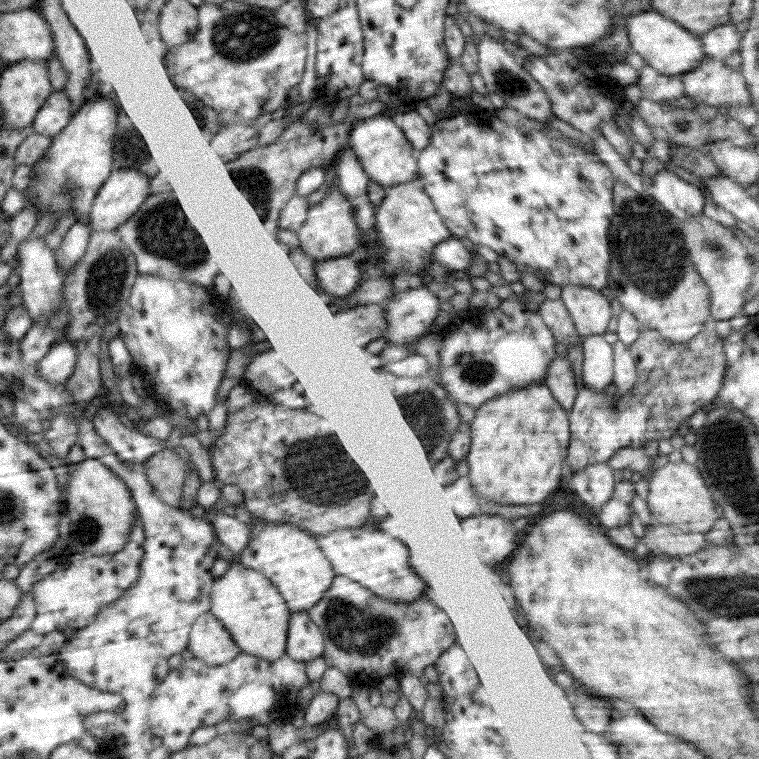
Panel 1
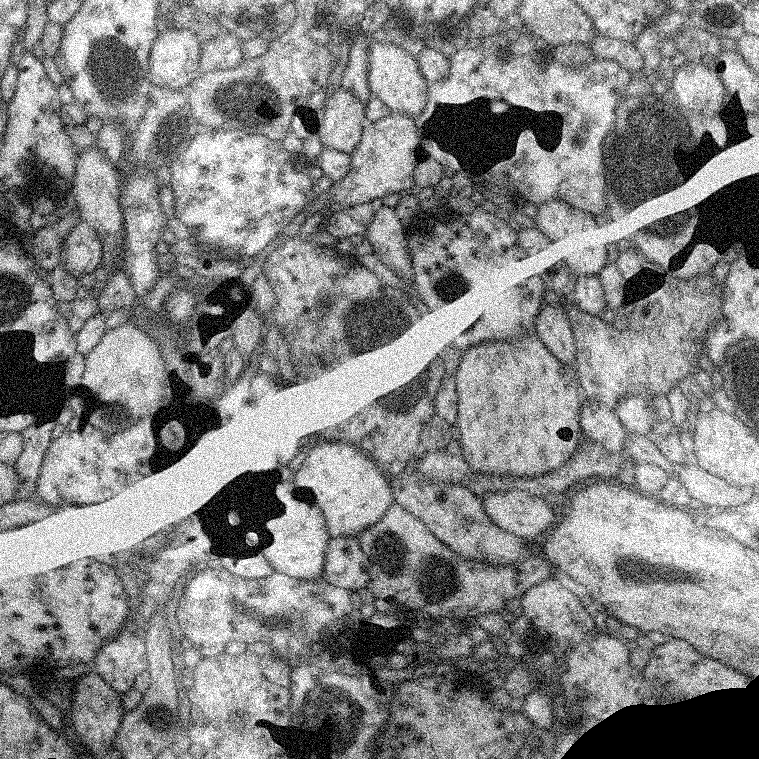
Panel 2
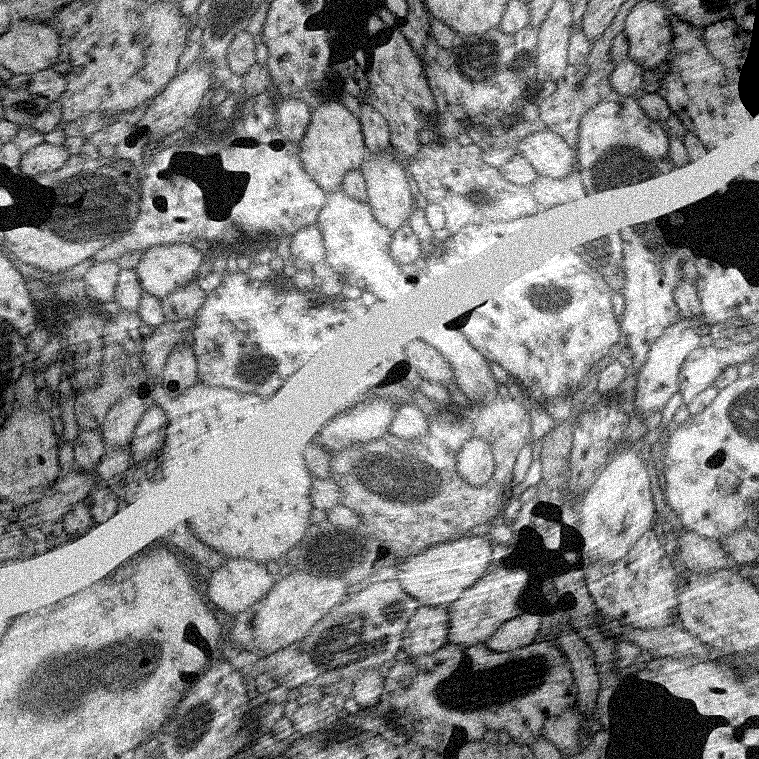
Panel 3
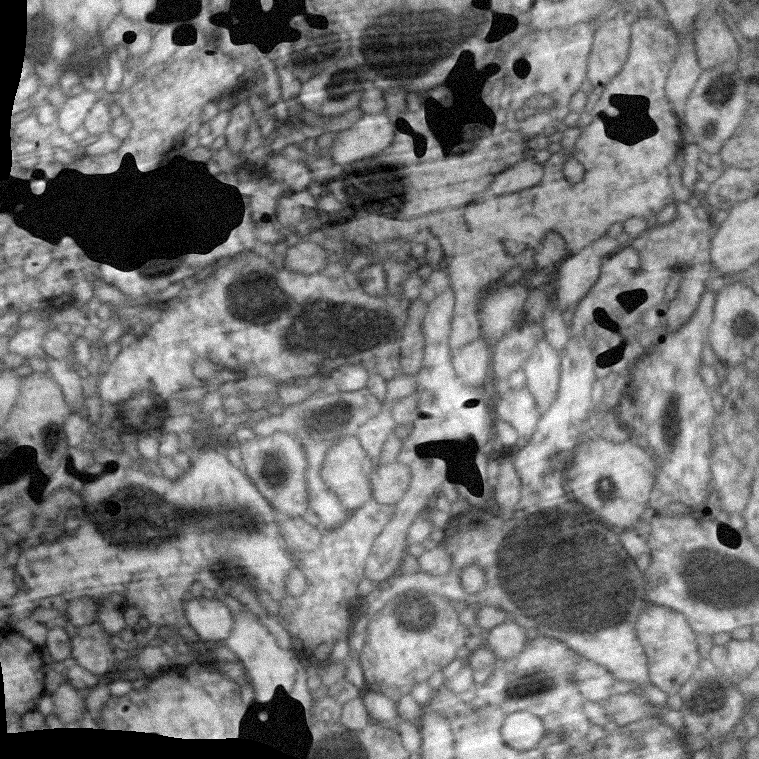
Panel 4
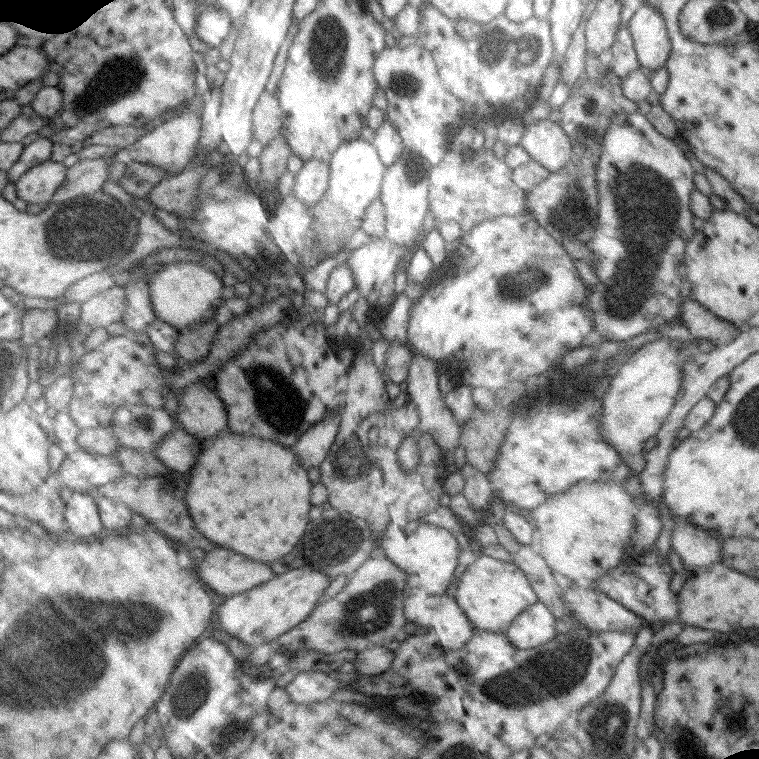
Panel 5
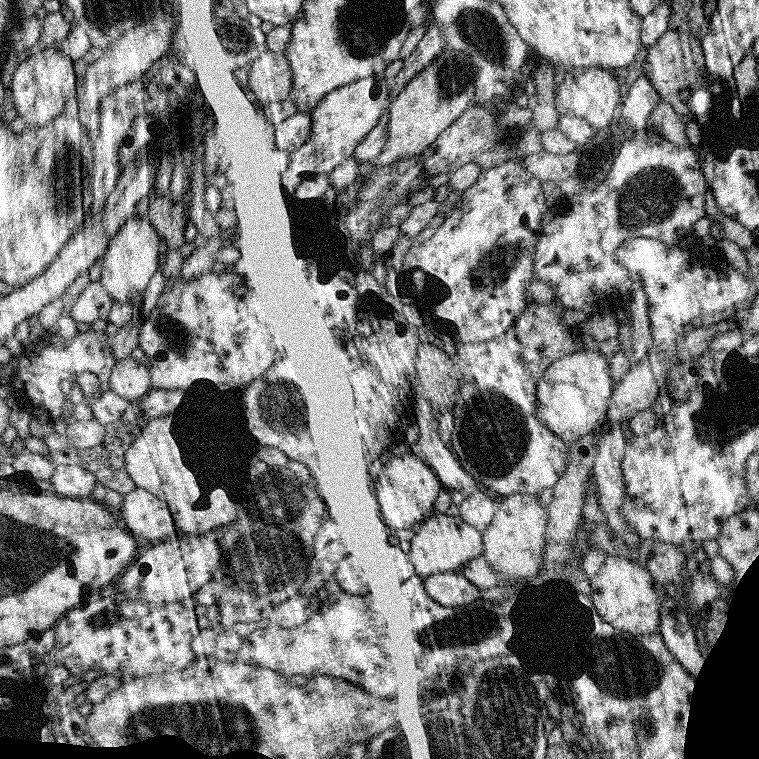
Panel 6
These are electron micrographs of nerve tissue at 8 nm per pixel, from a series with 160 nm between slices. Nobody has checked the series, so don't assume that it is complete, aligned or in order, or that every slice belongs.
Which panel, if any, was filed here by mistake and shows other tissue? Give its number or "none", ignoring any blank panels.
4

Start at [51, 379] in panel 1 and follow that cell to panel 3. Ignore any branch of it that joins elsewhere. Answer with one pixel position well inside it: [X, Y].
[703, 364]

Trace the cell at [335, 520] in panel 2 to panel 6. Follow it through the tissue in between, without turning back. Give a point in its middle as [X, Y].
[405, 491]

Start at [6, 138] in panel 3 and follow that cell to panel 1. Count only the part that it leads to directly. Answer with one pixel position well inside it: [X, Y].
[742, 165]

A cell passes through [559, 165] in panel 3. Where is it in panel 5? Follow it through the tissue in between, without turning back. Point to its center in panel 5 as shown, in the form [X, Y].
[545, 143]

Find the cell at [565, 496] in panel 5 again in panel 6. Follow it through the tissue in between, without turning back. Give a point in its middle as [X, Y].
[513, 548]

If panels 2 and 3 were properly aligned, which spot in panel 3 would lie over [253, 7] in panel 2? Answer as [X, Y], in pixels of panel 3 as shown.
[476, 122]

